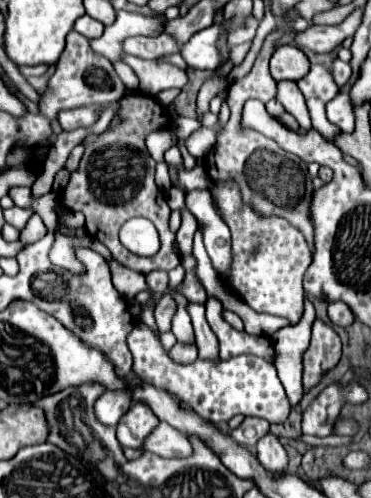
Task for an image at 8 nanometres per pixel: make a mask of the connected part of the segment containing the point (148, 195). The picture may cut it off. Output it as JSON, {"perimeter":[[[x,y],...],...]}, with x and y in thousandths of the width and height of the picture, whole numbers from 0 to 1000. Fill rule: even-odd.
{"perimeter":[[[364,183],[364,187],[348,187],[337,191],[326,203],[321,203],[321,219],[315,219],[315,235],[326,239],[315,251],[283,259],[278,267],[267,271],[235,271],[218,291],[229,295],[229,307],[218,315],[218,327],[213,327],[213,339],[191,347],[186,355],[186,367],[175,371],[175,380],[164,384],[159,392],[159,412],[181,424],[218,424],[229,432],[229,464],[256,476],[261,484],[272,484],[294,504],[299,512],[326,524],[332,532],[342,532],[348,540],[364,540],[385,552],[407,548],[407,544],[461,544],[472,540],[477,532],[488,532],[488,512],[477,508],[472,500],[472,468],[456,460],[456,432],[461,432],[461,420],[450,412],[450,400],[445,400],[445,388],[418,371],[418,319],[402,311],[396,295],[391,295],[391,279],[402,267],[418,267],[418,263],[439,263],[439,259],[461,259],[461,231],[450,223],[450,215],[439,215],[434,207],[423,207],[418,195],[407,191],[391,191],[380,183]],[[353,436],[391,436],[402,440],[412,452],[423,452],[423,464],[429,464],[429,476],[434,476],[434,500],[412,512],[412,516],[375,516],[364,508],[353,508],[348,500],[337,500],[321,484],[321,460],[326,452],[353,440]]]}

